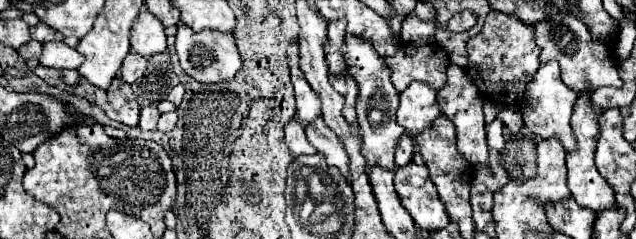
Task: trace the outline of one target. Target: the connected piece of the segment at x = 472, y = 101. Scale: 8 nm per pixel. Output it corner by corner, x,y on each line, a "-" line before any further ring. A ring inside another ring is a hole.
451,64
447,68
447,84
437,92
437,104
441,104
443,114
455,124
455,132
457,132
457,150
465,156
465,160
479,168
485,166
489,168
489,148
487,148
487,140
485,140
485,120
483,120
483,98
477,90
477,86
473,86
473,82
467,78
467,72
455,64

